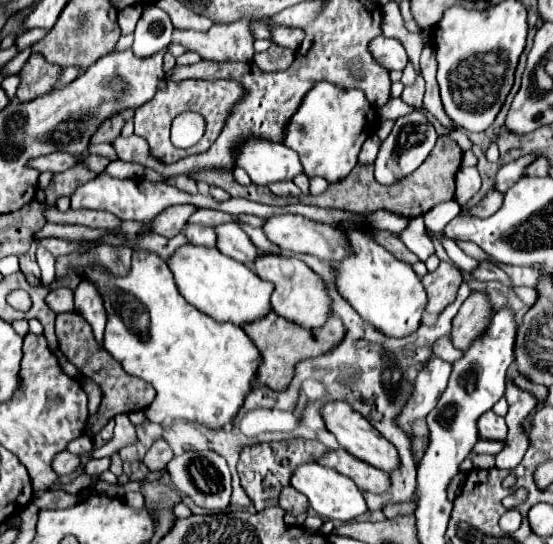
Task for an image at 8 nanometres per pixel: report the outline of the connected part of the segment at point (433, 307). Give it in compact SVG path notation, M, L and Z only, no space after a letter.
M441 262L439 268L423 276L421 282L427 292L427 306L422 315L422 322L428 326L434 326L437 322L437 314L447 304L451 304L451 300L455 300L455 292L463 282L463 278L453 264Z

